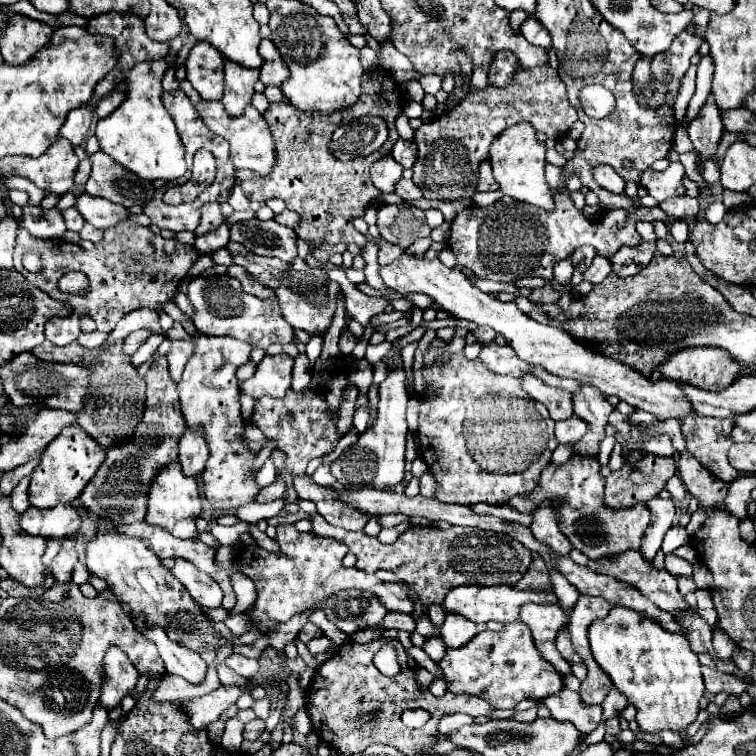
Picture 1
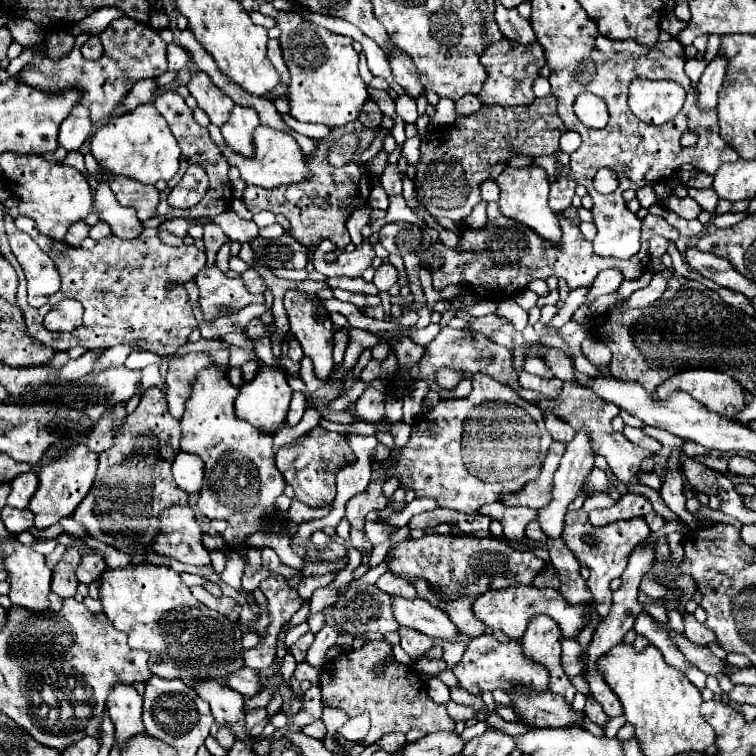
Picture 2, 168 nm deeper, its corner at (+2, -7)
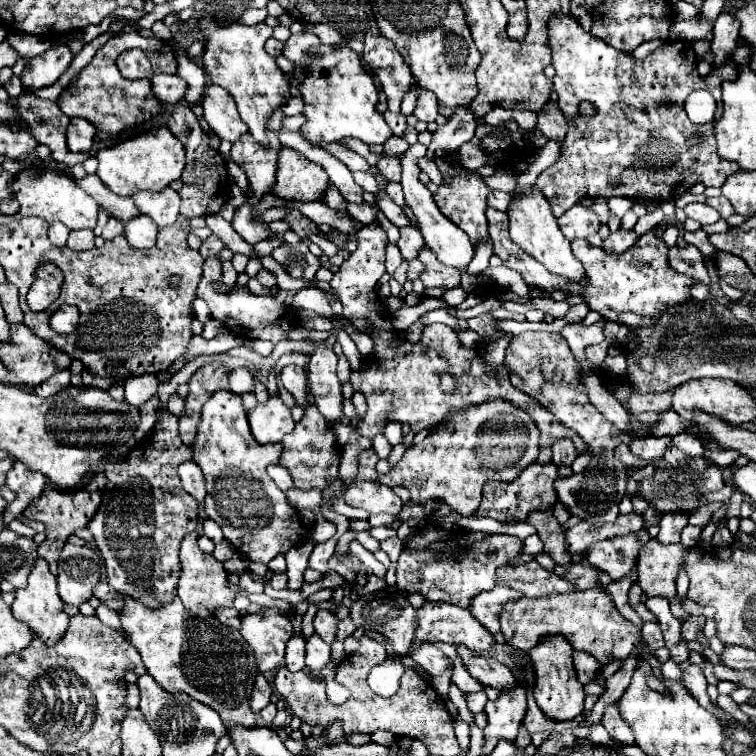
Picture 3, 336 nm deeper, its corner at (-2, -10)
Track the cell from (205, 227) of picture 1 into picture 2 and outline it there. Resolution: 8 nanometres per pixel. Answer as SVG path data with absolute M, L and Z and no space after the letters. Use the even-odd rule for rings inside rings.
M206 223L204 225L204 245L206 245L206 257L208 263L214 263L214 257L218 253L218 249L228 241L228 237L224 235L224 231L214 225L214 223Z

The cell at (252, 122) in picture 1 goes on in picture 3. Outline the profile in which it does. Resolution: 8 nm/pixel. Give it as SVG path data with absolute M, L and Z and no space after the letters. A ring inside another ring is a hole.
M282 146L278 152L276 184L272 186L274 196L300 202L322 200L328 184L328 174L320 164L310 162L300 152Z

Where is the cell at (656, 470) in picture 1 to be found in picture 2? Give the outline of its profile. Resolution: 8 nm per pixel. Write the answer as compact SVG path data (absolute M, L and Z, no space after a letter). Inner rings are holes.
M626 493L622 495L622 499L612 505L606 511L590 511L588 519L592 525L602 527L614 521L622 521L622 519L634 519L634 517L644 517L646 513L652 511L652 505L646 497L636 495L636 493Z

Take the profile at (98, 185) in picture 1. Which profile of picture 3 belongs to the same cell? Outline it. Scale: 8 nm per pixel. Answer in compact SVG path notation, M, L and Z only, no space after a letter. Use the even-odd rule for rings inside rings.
M164 188L160 192L152 190L136 190L132 194L134 204L138 210L146 216L152 218L152 222L158 228L172 226L178 218L178 208L180 208L180 196L172 188Z

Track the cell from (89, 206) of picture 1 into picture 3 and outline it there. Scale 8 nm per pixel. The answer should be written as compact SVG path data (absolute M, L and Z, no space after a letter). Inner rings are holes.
M144 214L128 220L124 226L124 236L134 248L152 248L156 244L156 234L158 228Z

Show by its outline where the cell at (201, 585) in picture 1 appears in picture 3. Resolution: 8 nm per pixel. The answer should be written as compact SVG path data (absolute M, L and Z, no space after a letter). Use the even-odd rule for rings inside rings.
M218 608L214 616L228 628L240 628L240 612L236 608Z

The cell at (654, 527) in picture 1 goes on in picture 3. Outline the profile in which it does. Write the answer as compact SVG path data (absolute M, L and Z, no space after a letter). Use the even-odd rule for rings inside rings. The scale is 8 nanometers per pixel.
M610 704L604 712L604 718L602 718L602 724L606 726L606 730L610 732L610 738L614 740L616 746L630 746L634 744L634 738L632 738L632 728L628 726L626 720L620 718L620 712L616 708L616 704Z

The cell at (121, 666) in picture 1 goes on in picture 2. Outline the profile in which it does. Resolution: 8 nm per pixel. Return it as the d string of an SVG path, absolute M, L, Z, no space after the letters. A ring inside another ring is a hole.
M118 685L110 691L108 695L108 713L110 719L114 723L114 745L122 751L126 747L126 743L136 737L136 735L144 735L144 723L142 723L142 695L138 695L130 685Z

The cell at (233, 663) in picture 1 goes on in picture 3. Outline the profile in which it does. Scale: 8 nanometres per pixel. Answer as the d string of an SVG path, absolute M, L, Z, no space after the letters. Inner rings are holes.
M258 674L256 676L256 684L254 684L254 690L252 690L252 696L250 696L250 706L254 712L260 712L266 704L270 704L270 696L272 696L272 688L268 684L268 680Z

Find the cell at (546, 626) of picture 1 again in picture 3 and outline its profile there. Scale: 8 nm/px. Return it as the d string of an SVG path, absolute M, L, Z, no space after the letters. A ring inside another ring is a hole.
M548 634L540 638L540 642L528 652L532 670L534 670L534 698L540 710L552 720L572 720L584 712L584 690L576 678L576 670L572 664L572 646L562 634Z

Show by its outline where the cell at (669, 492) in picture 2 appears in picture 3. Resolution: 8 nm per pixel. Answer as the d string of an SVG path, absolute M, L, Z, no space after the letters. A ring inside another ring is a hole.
M666 512L662 514L660 520L660 534L658 540L664 544L678 544L680 542L680 532L688 524L688 514L686 512Z

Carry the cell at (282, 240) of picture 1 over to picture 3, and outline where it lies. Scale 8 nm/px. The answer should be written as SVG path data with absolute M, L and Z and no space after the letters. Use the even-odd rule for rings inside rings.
M280 244L274 252L272 258L286 268L286 272L292 278L304 278L304 280L312 280L316 270L320 268L320 260L308 250L306 244Z

